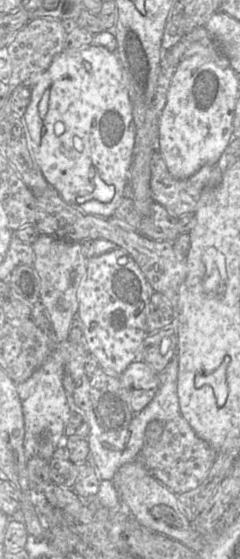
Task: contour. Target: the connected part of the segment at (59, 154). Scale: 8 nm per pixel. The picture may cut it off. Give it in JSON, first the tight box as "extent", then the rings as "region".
{"extent":[23,45,136,218],"region":[[[94,45],[62,51],[53,59],[48,69],[40,75],[39,80],[31,87],[31,100],[23,115],[23,120],[30,135],[30,146],[34,159],[49,186],[55,188],[66,203],[85,214],[101,218],[112,217],[123,196],[130,195],[129,171],[133,161],[136,134],[132,104],[116,52],[111,52],[103,46]]]}

